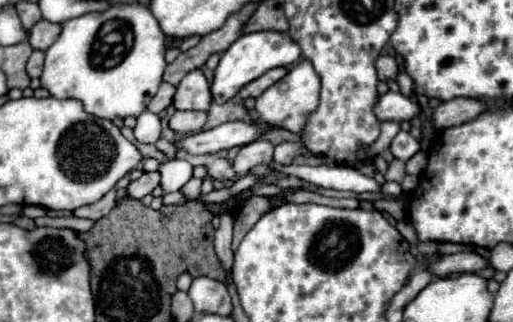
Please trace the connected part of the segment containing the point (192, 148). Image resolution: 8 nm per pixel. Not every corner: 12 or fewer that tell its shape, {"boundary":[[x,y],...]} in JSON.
{"boundary":[[229,121],[175,141],[191,155],[241,147],[271,127]]}

